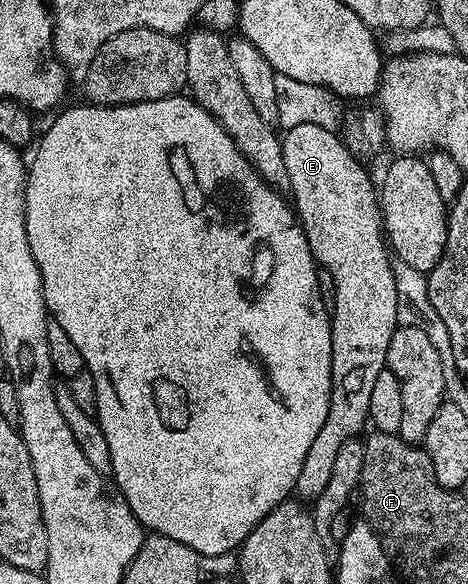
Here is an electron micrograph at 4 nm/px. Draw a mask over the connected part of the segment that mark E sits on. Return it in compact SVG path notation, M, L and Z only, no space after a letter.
M305 123L285 128L281 136L284 165L288 169L290 182L289 194L294 195L292 206L314 254L314 262L319 267L328 269L328 273L332 273L332 281L336 281L336 305L330 320L332 389L328 417L324 421L324 429L316 433L308 449L308 457L304 457L296 488L297 494L306 501L313 501L320 493L324 493L324 485L328 485L336 457L340 454L340 445L350 439L358 439L367 430L370 417L368 400L372 397L372 385L379 373L386 370L388 341L392 341L392 333L400 325L396 277L392 266L392 252L382 225L380 195L376 190L375 180L374 183L370 180L361 161L346 148L345 141L336 132L337 130L324 125Z

